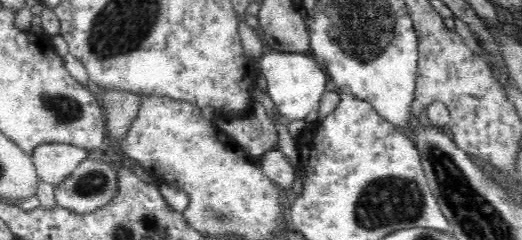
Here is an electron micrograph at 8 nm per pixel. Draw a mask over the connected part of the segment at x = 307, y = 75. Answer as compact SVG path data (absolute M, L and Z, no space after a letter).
M272 50L255 60L255 66L268 81L268 96L275 104L274 110L284 118L290 121L306 119L312 110L319 107L328 76L322 70L320 61L310 53Z

